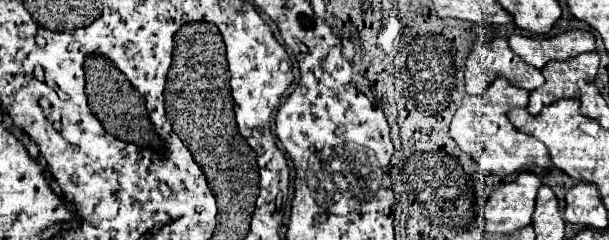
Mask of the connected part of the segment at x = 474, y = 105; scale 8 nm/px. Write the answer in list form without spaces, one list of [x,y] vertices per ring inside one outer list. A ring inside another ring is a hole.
[[[497,79],[497,83],[493,83],[485,95],[479,95],[479,97],[465,95],[461,107],[457,109],[451,121],[449,137],[457,143],[457,147],[463,153],[471,155],[477,161],[477,165],[481,165],[485,171],[495,173],[499,177],[515,175],[531,165],[537,165],[541,169],[551,169],[553,163],[547,147],[537,139],[533,139],[531,135],[519,135],[509,121],[511,109],[527,107],[529,103],[527,95],[529,93],[519,91],[511,83],[505,83],[505,79]]]

